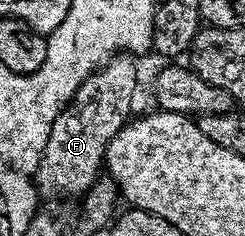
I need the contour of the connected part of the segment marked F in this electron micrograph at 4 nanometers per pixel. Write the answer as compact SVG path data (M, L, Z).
M118 53L89 75L52 121L44 153L38 162L37 182L54 195L85 196L99 182L110 138L125 127L131 118L130 102L138 87L138 67L126 53Z

